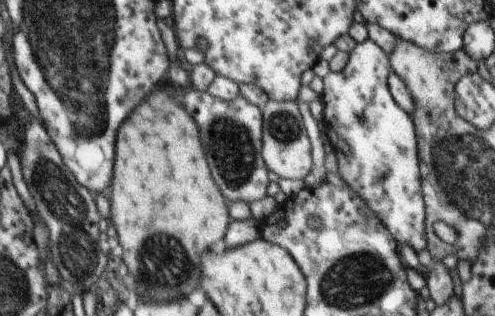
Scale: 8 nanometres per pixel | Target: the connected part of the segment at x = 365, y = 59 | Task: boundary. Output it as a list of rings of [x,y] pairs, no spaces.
[[[371,40],[357,43],[355,48],[348,55],[347,66],[341,72],[329,72],[324,77],[324,91],[321,94],[322,100],[325,103],[324,113],[322,121],[324,127],[322,134],[326,135],[330,144],[332,145],[333,152],[338,158],[338,173],[345,180],[349,187],[351,187],[365,202],[369,209],[372,210],[378,217],[381,223],[383,223],[387,230],[391,233],[393,239],[401,244],[407,244],[415,250],[416,253],[425,250],[428,247],[428,240],[426,239],[426,204],[422,195],[422,176],[420,175],[420,158],[418,157],[418,142],[416,130],[412,115],[405,112],[392,97],[390,88],[388,87],[388,76],[391,74],[391,68],[389,55],[376,43]]]

